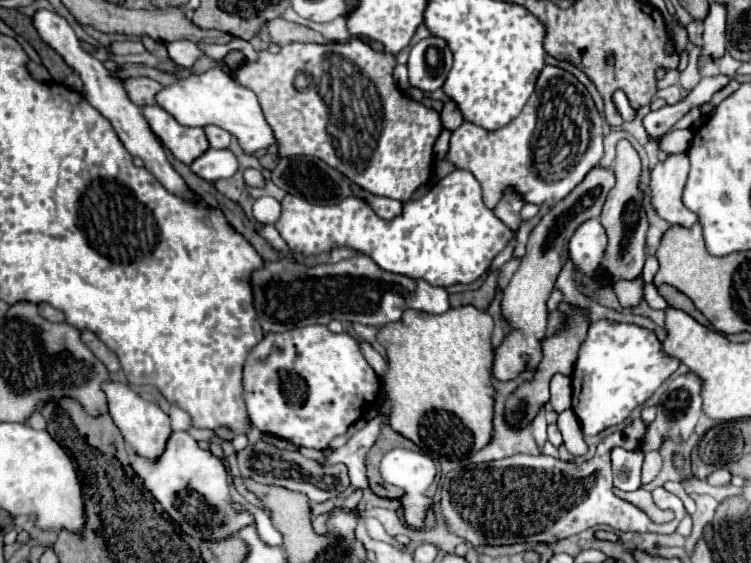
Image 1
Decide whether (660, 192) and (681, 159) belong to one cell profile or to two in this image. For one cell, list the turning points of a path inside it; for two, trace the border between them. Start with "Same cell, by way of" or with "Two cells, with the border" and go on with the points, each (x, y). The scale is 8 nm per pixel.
Same cell, by way of (667, 175)

